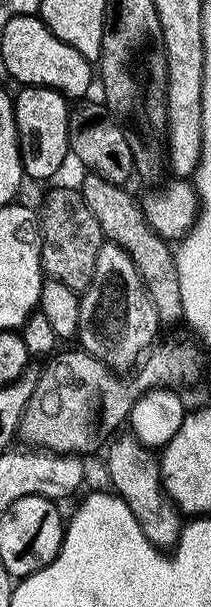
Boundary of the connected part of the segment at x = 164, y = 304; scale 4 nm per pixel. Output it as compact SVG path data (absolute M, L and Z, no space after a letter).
M89 174L85 184L79 189L81 196L87 202L91 214L99 221L108 243L119 246L135 262L135 268L145 283L147 294L157 311L157 317L162 325L181 324L185 318L183 310L183 290L179 286L179 270L177 269L177 257L170 241L159 238L155 230L147 222L147 218L141 209L141 201L135 195L129 193L128 187L112 185L98 175Z

